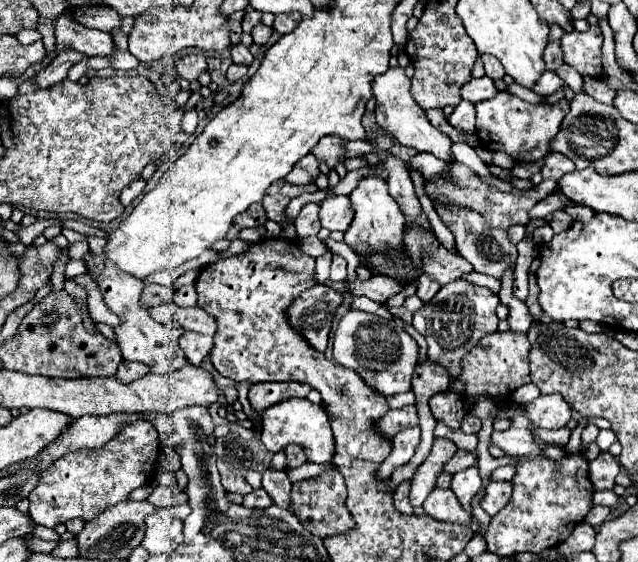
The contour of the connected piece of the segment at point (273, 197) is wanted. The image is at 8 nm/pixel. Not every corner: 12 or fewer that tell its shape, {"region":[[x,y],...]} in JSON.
{"region":[[273,182],[265,192],[267,218],[285,228],[287,204],[315,186]]}

